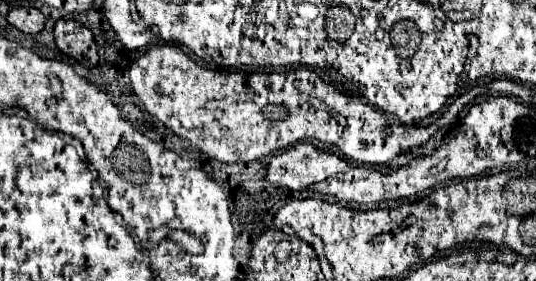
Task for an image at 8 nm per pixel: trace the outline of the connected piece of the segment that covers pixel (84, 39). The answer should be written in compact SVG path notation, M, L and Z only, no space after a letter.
M59 19L55 23L55 43L65 55L69 55L85 65L91 63L91 59L95 57L95 51L97 51L91 29L87 29L83 23L73 21L73 19Z

